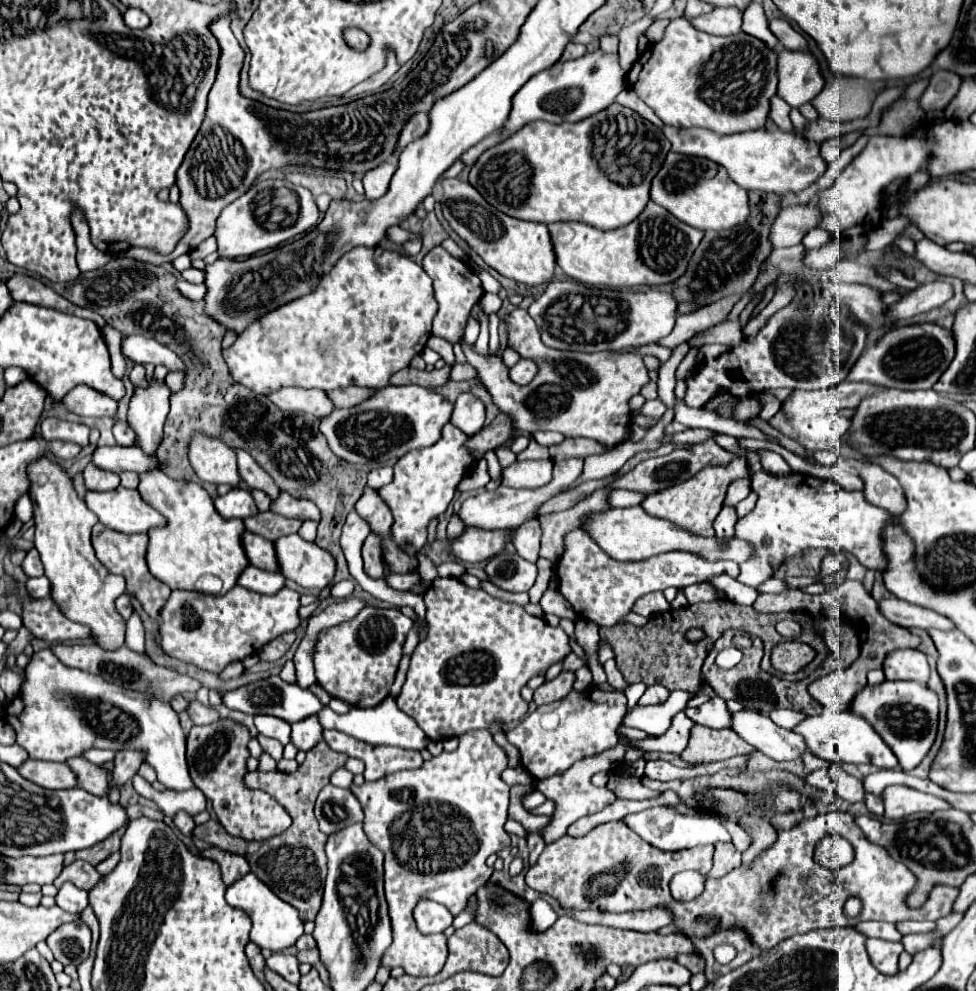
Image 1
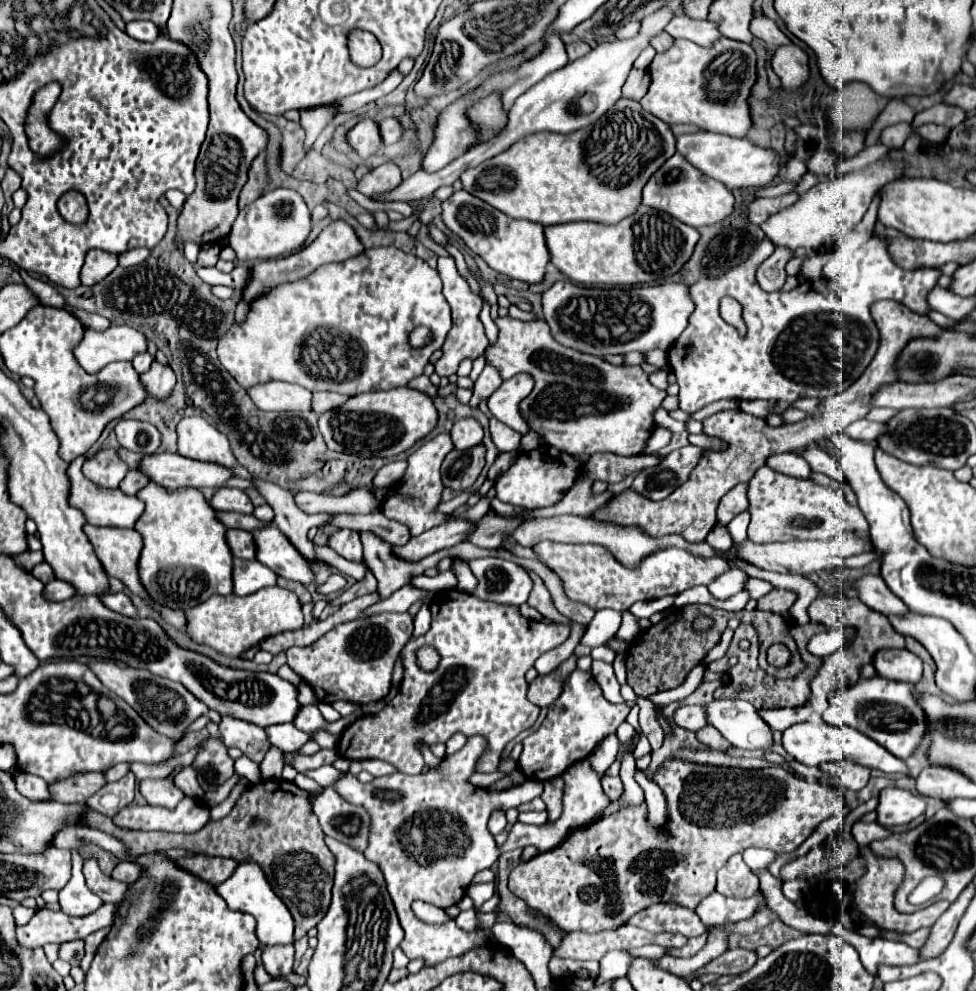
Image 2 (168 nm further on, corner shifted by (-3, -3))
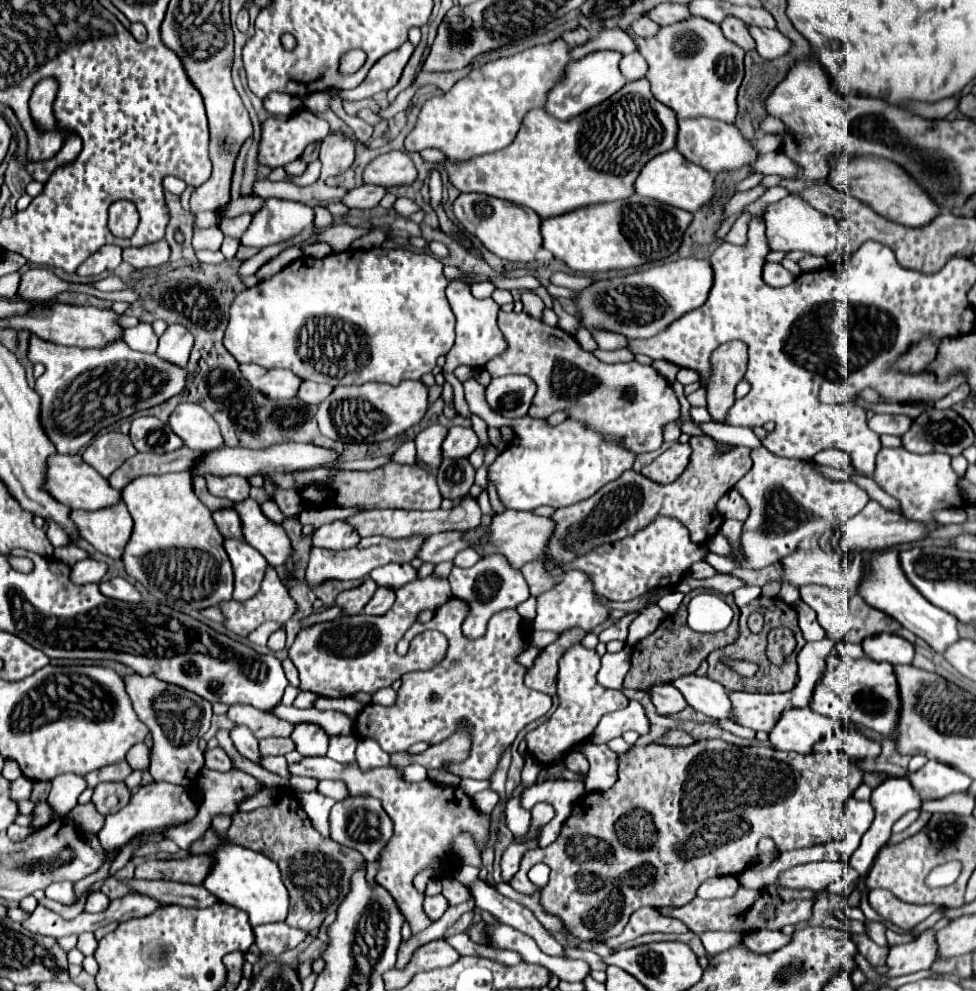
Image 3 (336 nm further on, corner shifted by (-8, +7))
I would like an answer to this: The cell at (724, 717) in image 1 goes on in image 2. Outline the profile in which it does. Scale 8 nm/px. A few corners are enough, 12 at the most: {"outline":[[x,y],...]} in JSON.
{"outline":[[679,706],[673,724],[689,732],[705,726],[701,706]]}

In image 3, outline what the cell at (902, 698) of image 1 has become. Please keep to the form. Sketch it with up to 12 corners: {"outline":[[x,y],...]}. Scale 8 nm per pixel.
{"outline":[[830,654],[810,708],[894,740],[894,666]]}

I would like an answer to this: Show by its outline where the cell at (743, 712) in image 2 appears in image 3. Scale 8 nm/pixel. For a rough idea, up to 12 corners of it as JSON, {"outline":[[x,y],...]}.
{"outline":[[688,674],[672,682],[696,710],[734,722],[728,690]]}

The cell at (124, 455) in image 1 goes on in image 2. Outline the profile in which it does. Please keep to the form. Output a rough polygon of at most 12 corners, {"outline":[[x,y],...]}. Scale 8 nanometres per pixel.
{"outline":[[181,454],[145,456],[139,470],[165,486],[221,488],[235,474]]}

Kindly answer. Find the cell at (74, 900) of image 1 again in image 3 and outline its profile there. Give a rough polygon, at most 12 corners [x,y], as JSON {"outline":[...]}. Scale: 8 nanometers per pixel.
{"outline":[[102,890],[86,898],[86,912],[100,912],[110,904]]}

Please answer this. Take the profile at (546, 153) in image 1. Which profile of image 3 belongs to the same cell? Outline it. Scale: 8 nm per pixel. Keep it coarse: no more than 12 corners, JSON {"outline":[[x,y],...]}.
{"outline":[[628,82],[568,122],[534,108],[510,146],[444,166],[460,192],[540,218],[636,194],[676,114]]}

